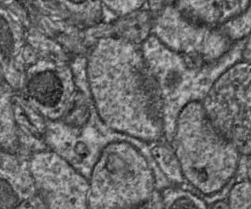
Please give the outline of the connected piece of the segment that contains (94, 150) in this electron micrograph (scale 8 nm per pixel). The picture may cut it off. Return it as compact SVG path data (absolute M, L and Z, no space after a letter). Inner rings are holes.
M75 55L71 57L69 67L72 70L73 81L77 90L81 91L84 95L85 104L89 109L89 118L87 122L81 126L71 126L66 124L63 119L50 120L45 118L45 133L43 139L48 146L48 150L52 150L67 161L79 174L81 174L88 181L91 178L92 170L102 150L110 143L113 142L127 142L135 147L140 154L146 159L149 168L151 169L154 176L154 186L159 192L172 186L172 183L162 172L156 161L154 160L151 149L152 145L138 138L132 137L125 133L115 131L108 127L100 118L95 103L92 98L90 86L87 78L87 56Z

